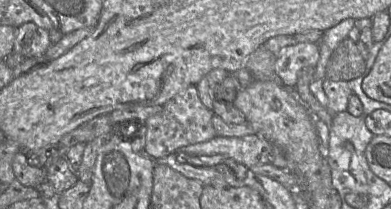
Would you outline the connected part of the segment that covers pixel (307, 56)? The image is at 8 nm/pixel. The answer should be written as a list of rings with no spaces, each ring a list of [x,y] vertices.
[[[302,42],[283,47],[276,55],[274,77],[285,87],[294,89],[300,70],[316,66],[319,52],[317,43]]]

